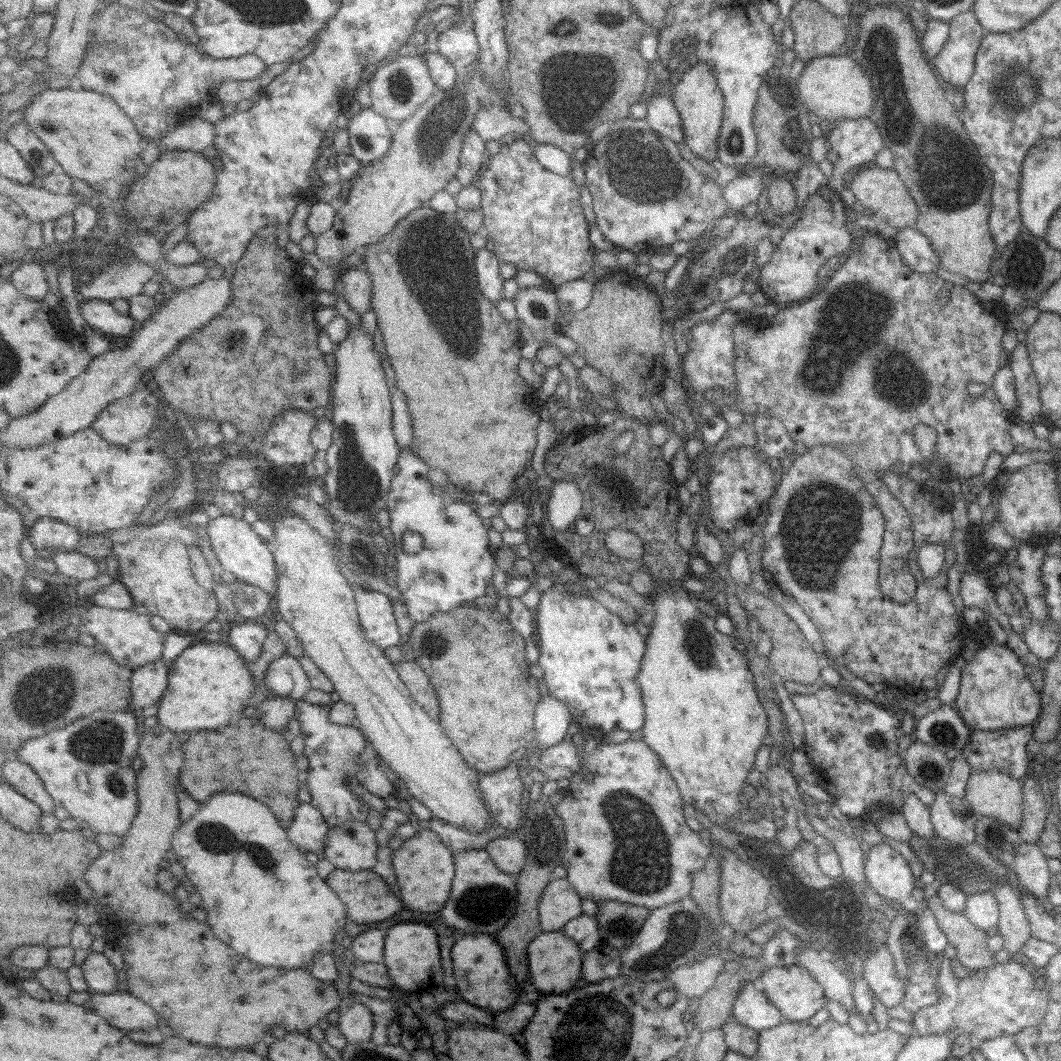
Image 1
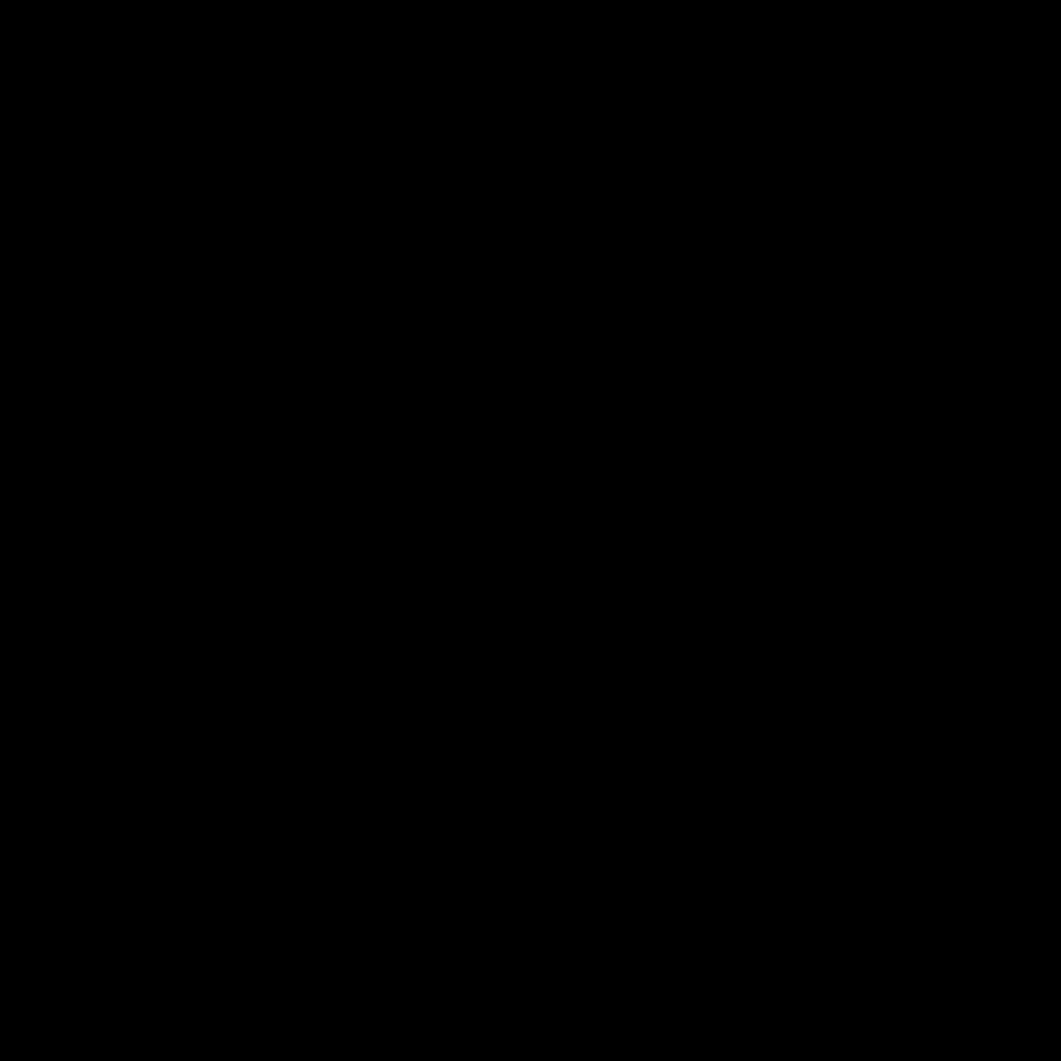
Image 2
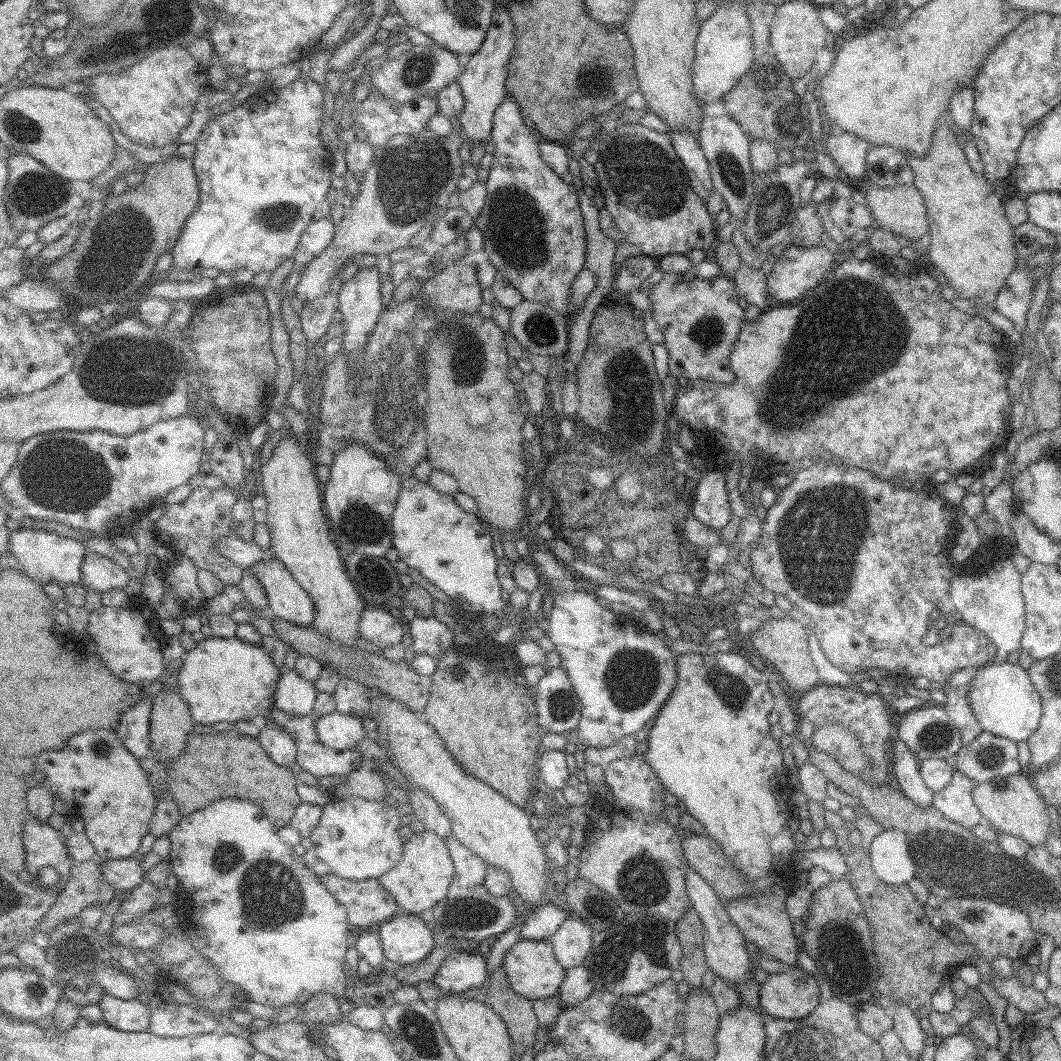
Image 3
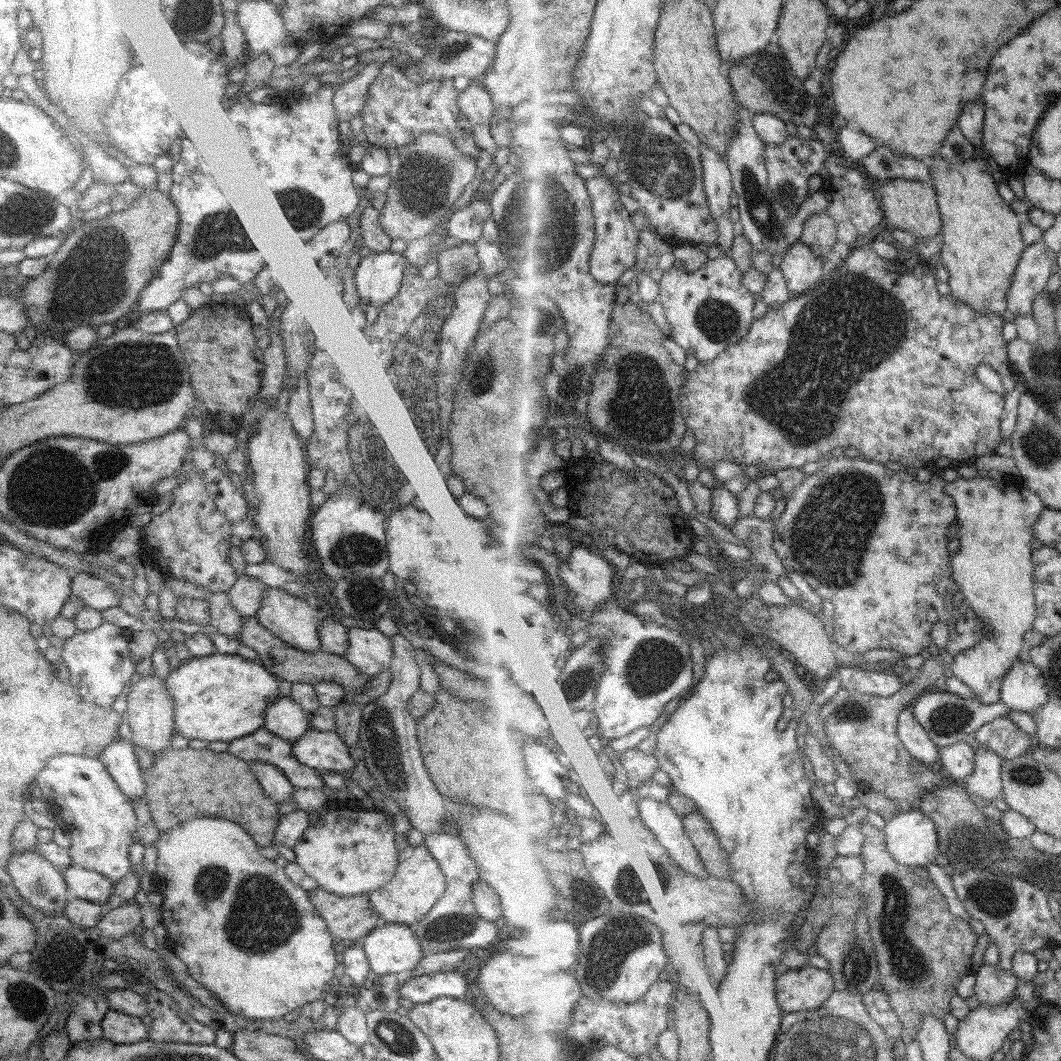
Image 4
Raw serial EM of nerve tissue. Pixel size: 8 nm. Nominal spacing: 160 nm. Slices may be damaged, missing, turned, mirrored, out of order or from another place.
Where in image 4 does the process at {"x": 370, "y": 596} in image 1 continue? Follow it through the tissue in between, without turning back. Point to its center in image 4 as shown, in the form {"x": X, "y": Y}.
{"x": 371, "y": 652}

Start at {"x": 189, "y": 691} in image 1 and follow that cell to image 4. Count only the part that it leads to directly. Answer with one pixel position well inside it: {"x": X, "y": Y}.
{"x": 221, "y": 698}

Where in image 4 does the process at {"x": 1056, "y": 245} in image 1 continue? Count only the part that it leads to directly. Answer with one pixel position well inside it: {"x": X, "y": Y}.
{"x": 1043, "y": 193}

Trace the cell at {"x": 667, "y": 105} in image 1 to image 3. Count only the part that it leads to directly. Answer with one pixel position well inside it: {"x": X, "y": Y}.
{"x": 698, "y": 168}

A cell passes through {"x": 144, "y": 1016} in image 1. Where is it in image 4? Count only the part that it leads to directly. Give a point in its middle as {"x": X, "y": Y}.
{"x": 120, "y": 1028}

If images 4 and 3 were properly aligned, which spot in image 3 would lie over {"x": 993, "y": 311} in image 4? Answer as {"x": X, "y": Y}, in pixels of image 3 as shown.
{"x": 987, "y": 321}

